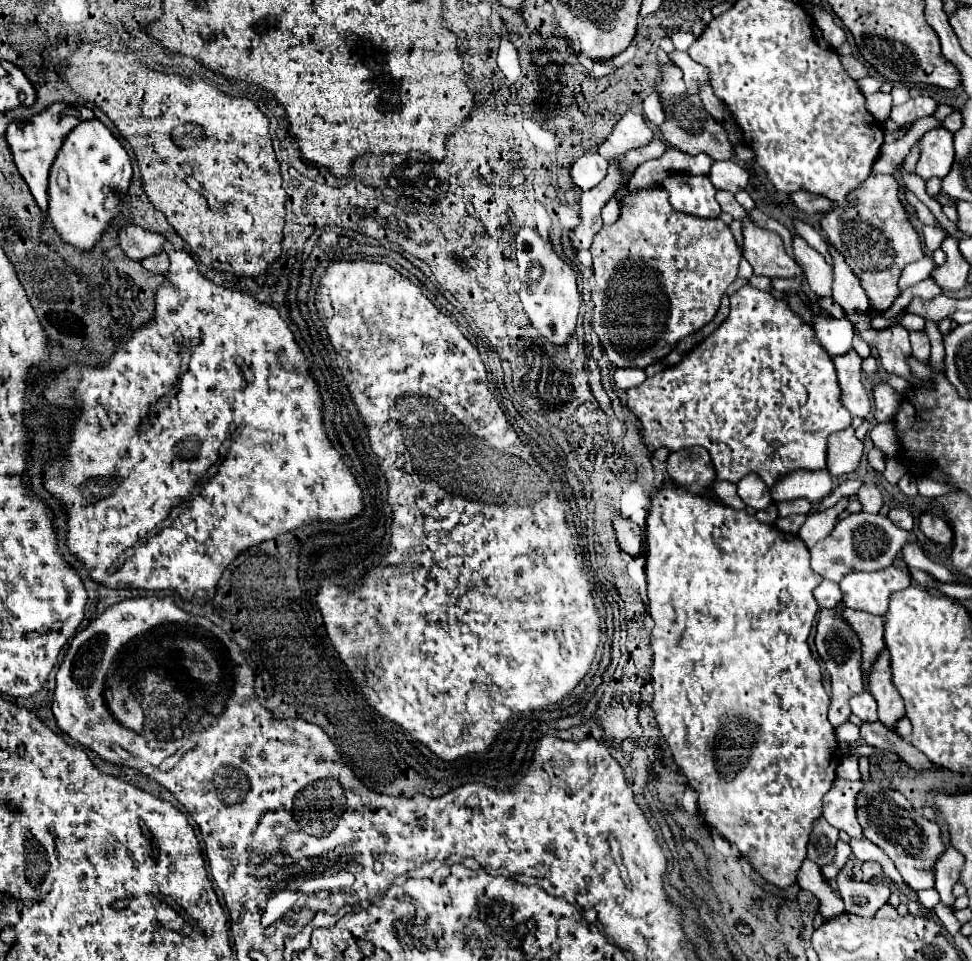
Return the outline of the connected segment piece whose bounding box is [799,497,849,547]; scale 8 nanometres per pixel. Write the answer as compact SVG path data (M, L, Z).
M843 497L835 507L823 511L823 513L807 515L807 521L799 529L799 537L803 539L803 543L807 547L813 547L819 539L827 537L833 531L833 527L839 523L839 515L845 511L847 503L849 503L849 497Z

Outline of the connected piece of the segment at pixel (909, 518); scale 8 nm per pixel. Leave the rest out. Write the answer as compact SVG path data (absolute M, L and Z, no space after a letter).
M899 507L899 509L893 509L893 513L889 513L889 519L895 523L895 525L899 525L901 529L907 529L907 531L911 531L913 529L913 515L907 511L907 509L903 509L903 507Z

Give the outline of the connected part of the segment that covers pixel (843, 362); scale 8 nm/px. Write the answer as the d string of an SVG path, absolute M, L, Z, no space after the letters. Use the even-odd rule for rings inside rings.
M851 349L847 355L833 359L841 389L841 403L853 417L865 419L871 411L871 401L865 385L861 383L861 359Z

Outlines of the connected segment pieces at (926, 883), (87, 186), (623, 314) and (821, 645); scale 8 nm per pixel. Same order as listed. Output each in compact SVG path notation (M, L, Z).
M861 777L861 781L863 789L857 795L857 819L863 829L863 835L889 855L903 881L913 891L935 887L935 861L945 851L941 827L935 821L925 819L921 811L913 809L913 805L899 791L879 789L883 785L871 777Z
M81 121L63 141L51 171L49 171L49 207L47 215L61 235L61 239L79 249L93 249L95 241L101 239L109 221L119 213L117 209L107 211L103 201L111 195L111 189L127 189L133 177L131 161L123 145L111 135L111 131L99 121Z
M663 187L627 193L621 199L619 219L595 235L591 243L593 255L593 329L601 341L605 355L613 367L639 367L663 359L679 339L699 331L707 325L725 295L727 287L737 279L741 253L721 219L699 219L695 215L677 213Z
M843 603L835 609L823 609L819 613L819 623L817 623L817 635L815 635L815 647L819 657L825 661L825 667L831 675L831 705L829 705L829 721L833 727L843 725L849 721L851 707L849 699L851 695L861 693L863 687L863 675L861 675L861 643L853 629L839 617L839 609Z

